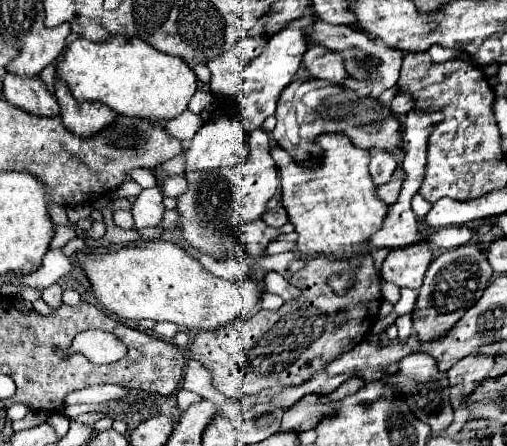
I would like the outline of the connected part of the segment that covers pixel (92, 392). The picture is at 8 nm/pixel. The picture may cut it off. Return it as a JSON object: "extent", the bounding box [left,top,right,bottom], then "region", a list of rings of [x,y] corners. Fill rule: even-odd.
{"extent":[65,385,131,405],"region":[[[97,385],[97,387],[87,387],[83,391],[73,391],[65,397],[65,405],[75,405],[75,403],[101,403],[101,401],[111,401],[111,399],[123,399],[131,393],[129,387],[123,385]]]}

